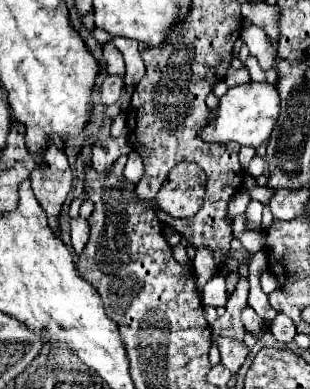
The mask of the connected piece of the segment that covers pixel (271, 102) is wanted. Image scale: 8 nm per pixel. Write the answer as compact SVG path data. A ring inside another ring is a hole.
M252 82L252 84L234 86L220 98L220 108L212 112L212 118L200 136L206 142L230 142L232 140L232 142L238 142L240 146L258 148L270 138L274 122L278 120L278 110L280 110L280 98L272 84Z

